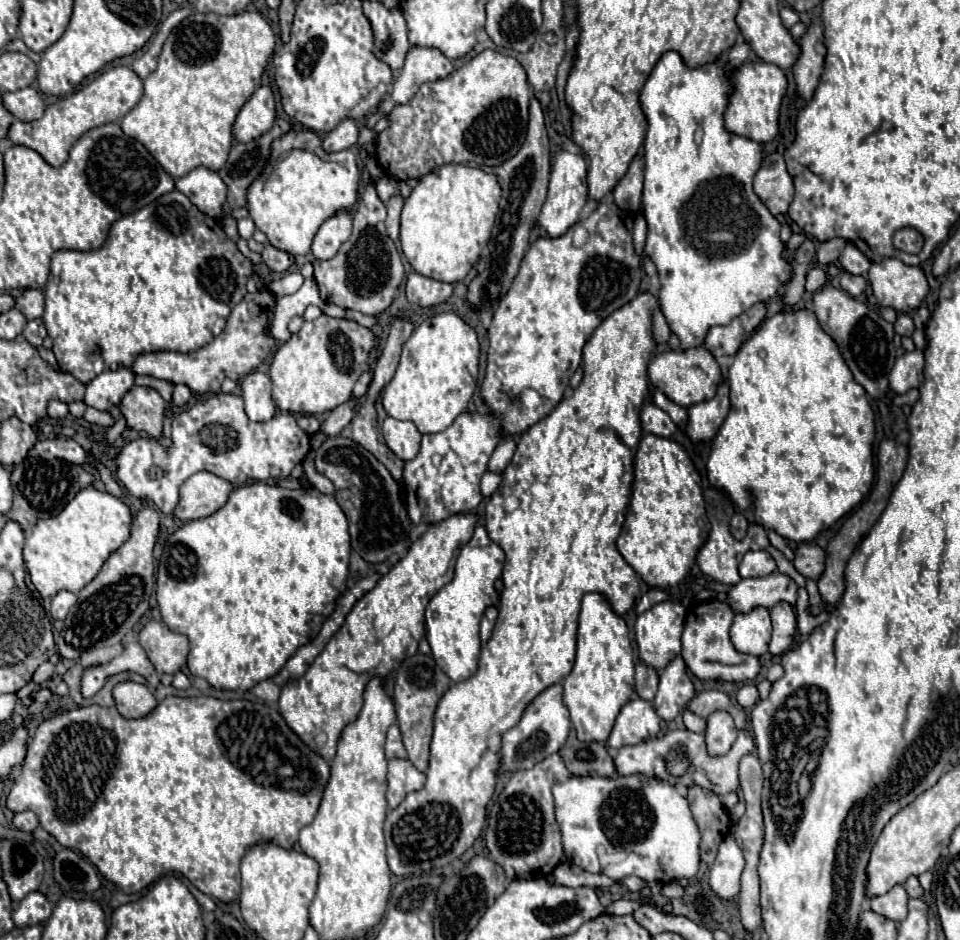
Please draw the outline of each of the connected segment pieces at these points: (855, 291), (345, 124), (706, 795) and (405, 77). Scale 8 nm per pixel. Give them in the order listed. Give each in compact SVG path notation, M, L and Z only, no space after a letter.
M843 271L841 273L841 287L849 295L853 295L853 297L861 297L863 291L865 291L865 287L867 287L867 283L865 283L865 279L861 275L851 275L851 273Z
M345 119L333 131L329 131L323 137L323 149L325 151L343 151L343 149L349 149L351 145L357 143L357 137L359 137L359 129L357 129L355 121L353 119Z
M691 785L687 791L687 799L691 803L693 817L701 831L701 861L711 865L717 857L719 843L729 831L731 819L725 807L721 805L719 797L703 787Z
M411 47L405 59L405 67L397 73L393 81L391 97L395 103L409 103L421 83L445 79L453 71L453 63L439 49Z

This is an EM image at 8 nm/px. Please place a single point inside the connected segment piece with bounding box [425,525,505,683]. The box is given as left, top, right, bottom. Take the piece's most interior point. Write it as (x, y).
(453, 615)

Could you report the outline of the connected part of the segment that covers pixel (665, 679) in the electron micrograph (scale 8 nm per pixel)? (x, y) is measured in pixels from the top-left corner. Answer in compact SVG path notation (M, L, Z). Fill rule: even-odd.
M673 659L659 675L659 691L653 699L653 707L663 721L673 721L689 701L695 697L693 683L685 673L683 659Z

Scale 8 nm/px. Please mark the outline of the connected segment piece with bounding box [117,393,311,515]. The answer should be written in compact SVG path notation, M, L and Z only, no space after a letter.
M233 393L211 395L207 401L181 411L173 419L171 443L169 451L153 451L149 439L135 439L117 455L117 479L127 493L151 499L165 515L173 513L179 503L179 487L193 473L209 471L231 481L235 487L249 481L289 477L291 469L301 463L311 449L309 435L299 429L289 413L279 413L265 423L249 421L241 397Z

